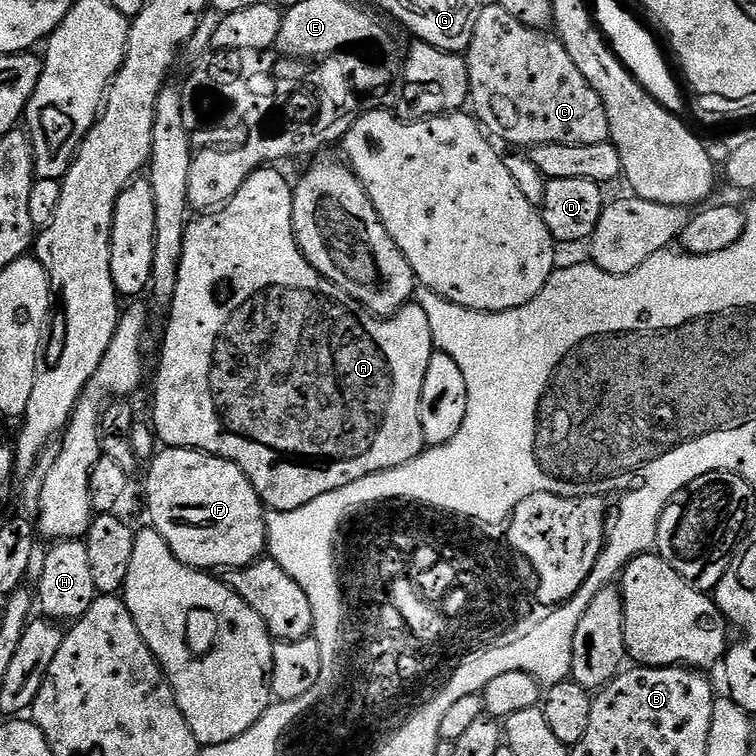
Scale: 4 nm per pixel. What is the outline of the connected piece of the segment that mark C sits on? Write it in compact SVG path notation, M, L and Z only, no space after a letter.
M492 2L478 14L464 61L468 71L471 111L497 141L505 140L508 144L517 144L520 147L517 149L531 150L543 144L594 146L609 139L608 119L602 98L598 98L598 94L594 94L594 86L582 78L582 73L578 66L574 66L570 54L566 54L562 42L547 31L518 22L518 18L502 10L502 6Z

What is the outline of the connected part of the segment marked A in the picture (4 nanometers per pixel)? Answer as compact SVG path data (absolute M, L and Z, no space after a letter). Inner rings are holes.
M265 166L258 169L257 172L252 172L250 178L246 178L246 182L242 182L242 186L228 199L224 207L217 208L207 214L197 215L189 223L184 235L182 262L178 266L178 286L170 309L172 321L169 322L168 329L164 332L164 349L160 352L160 369L156 372L156 397L152 400L152 420L150 419L150 424L156 433L157 441L161 445L169 448L195 448L198 452L205 452L207 456L217 456L223 460L234 462L240 467L242 474L246 474L246 478L250 478L250 482L257 494L260 495L260 501L264 503L265 509L273 512L289 512L306 506L306 502L314 502L314 498L322 498L322 494L326 494L330 490L350 486L350 482L358 482L358 478L366 478L370 474L382 470L394 470L398 466L410 462L424 451L426 445L422 438L422 418L418 418L418 402L422 402L422 378L426 378L426 366L432 357L434 345L430 334L430 320L426 318L426 310L422 310L420 304L409 302L392 316L383 318L374 316L367 312L358 301L350 299L338 285L327 280L318 270L314 270L314 266L310 266L310 262L304 257L302 250L296 244L296 235L292 232L293 185L290 180L288 184L287 178L278 169L279 167L276 166Z

